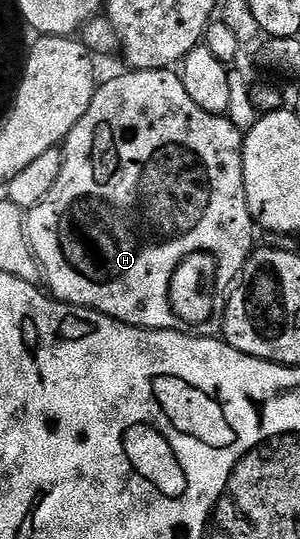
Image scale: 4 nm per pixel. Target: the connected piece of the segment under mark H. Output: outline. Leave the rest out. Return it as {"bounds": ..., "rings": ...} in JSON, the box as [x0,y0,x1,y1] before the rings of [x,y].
{"bounds":[26,68,254,331],"rings":[[[163,68],[162,70],[124,70],[121,76],[108,80],[99,85],[78,126],[70,130],[67,140],[62,145],[64,161],[62,162],[62,174],[58,174],[58,182],[38,206],[27,209],[26,227],[28,229],[28,241],[32,247],[32,253],[40,264],[43,279],[48,280],[47,291],[57,300],[65,304],[75,304],[77,308],[93,308],[96,312],[106,314],[123,324],[129,324],[135,328],[149,330],[177,331],[181,327],[179,318],[175,316],[171,308],[171,279],[180,264],[195,252],[205,252],[215,257],[219,268],[219,275],[228,282],[235,281],[244,269],[244,263],[254,251],[252,244],[252,228],[254,221],[248,203],[246,202],[246,186],[244,185],[244,137],[245,133],[234,126],[234,122],[227,115],[219,116],[202,110],[202,106],[194,103],[194,98],[186,94],[186,86],[180,81],[175,71]]]}

